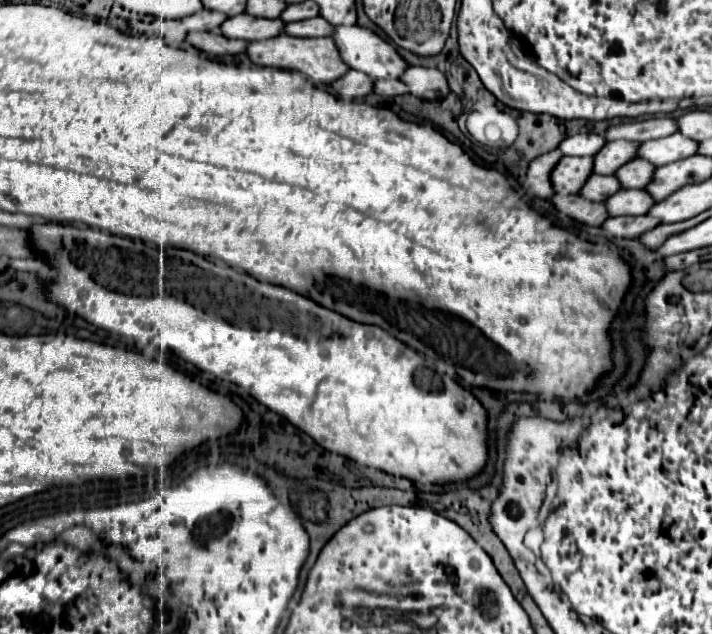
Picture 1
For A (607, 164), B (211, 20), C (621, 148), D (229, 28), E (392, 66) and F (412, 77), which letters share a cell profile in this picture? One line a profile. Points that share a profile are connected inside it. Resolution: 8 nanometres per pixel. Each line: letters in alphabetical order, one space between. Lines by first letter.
A C
B
D
E
F

